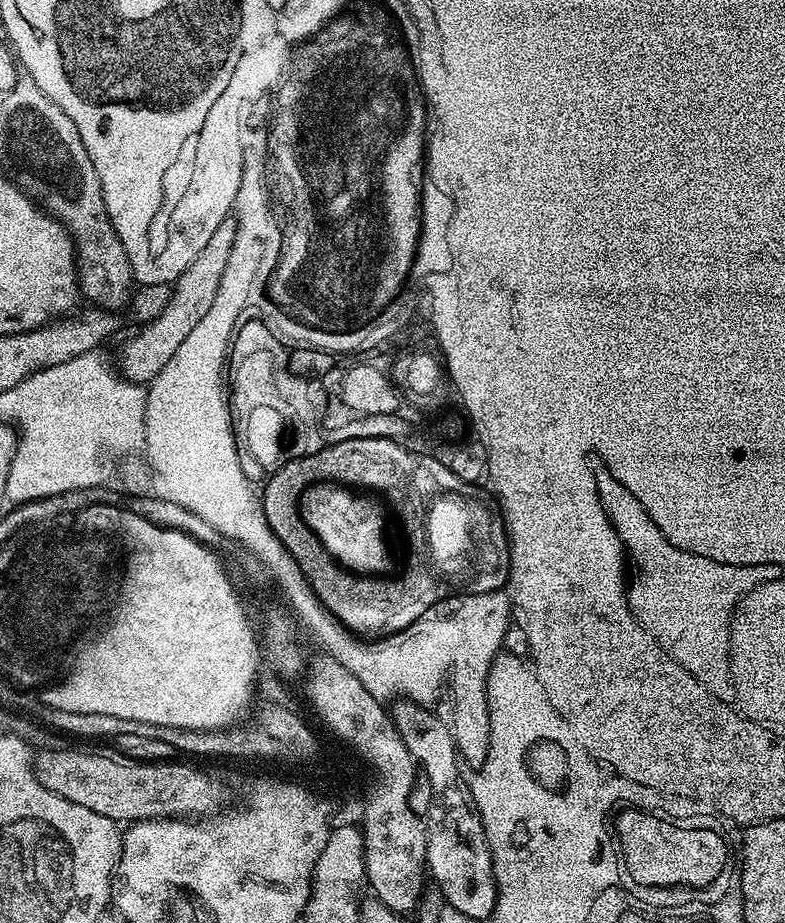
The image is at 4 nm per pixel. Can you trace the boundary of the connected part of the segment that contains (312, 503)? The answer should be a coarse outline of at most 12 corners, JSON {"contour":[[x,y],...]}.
{"contour":[[314,484],[300,513],[344,568],[383,575],[386,526],[371,497]]}

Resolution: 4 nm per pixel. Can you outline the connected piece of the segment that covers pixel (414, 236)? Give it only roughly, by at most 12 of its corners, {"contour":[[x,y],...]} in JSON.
{"contour":[[412,100],[386,169],[392,248],[376,300],[403,291],[420,240],[427,104]]}

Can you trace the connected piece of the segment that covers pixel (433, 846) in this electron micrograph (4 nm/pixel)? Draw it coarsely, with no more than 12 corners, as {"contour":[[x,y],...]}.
{"contour":[[477,808],[426,810],[425,865],[447,898],[491,872]]}

